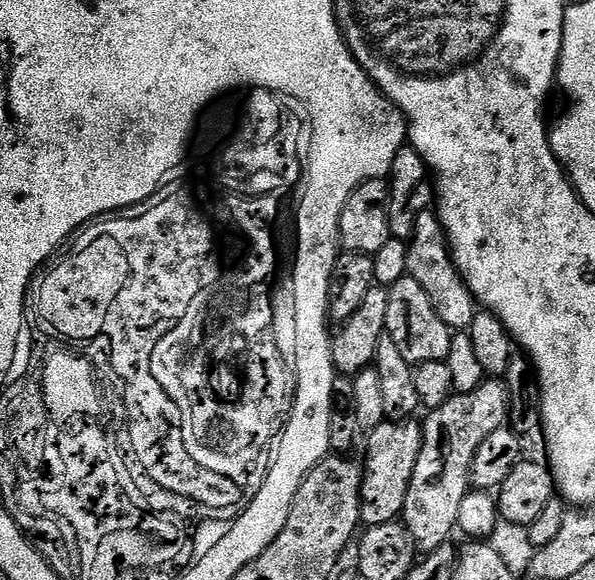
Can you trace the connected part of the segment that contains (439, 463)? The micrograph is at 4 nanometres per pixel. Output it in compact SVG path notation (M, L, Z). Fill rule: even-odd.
M486 379L475 391L458 393L449 398L443 407L432 410L421 425L423 447L419 463L415 463L415 475L411 475L411 487L407 489L407 503L400 520L409 532L414 546L422 554L434 553L457 529L459 503L471 492L471 463L479 443L491 435L491 431L506 428L509 419L509 390L501 379Z

